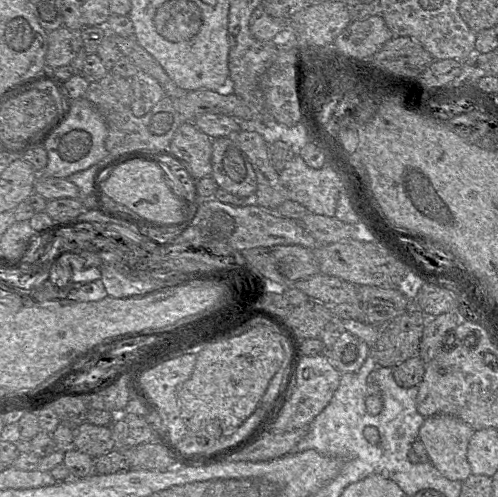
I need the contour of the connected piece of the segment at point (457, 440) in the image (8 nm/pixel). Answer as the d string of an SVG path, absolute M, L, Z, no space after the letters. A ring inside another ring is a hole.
M446 414L426 417L418 433L424 444L429 461L449 480L464 481L472 473L467 460L467 449L474 430L461 419Z

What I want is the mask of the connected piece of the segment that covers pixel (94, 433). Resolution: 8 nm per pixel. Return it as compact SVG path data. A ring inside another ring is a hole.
M85 421L73 430L75 449L93 458L116 448L110 426L97 426Z

